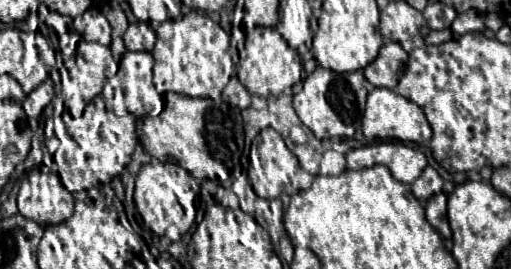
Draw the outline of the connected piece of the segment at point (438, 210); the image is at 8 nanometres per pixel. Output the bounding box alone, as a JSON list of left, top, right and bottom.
[426,193,452,239]

